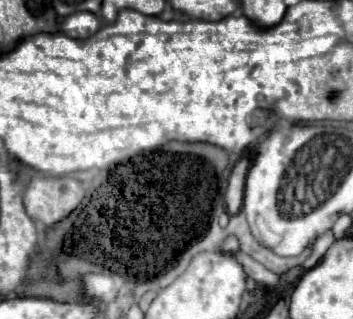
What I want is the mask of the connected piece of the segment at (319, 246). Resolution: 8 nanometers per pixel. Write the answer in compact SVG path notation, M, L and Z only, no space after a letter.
M326 230L322 236L318 236L316 242L314 242L314 246L312 246L312 254L306 258L306 262L304 262L302 266L304 266L306 270L314 268L316 262L324 256L324 252L332 246L332 242L334 242L334 234L332 234L332 230Z

